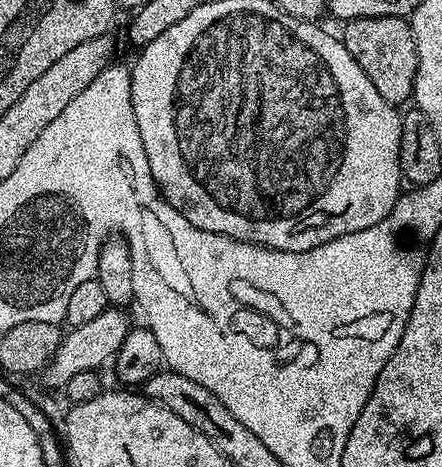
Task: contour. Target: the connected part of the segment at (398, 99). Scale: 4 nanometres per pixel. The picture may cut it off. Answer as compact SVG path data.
M380 16L351 20L345 28L346 49L354 55L356 62L360 62L364 74L368 74L380 98L395 106L402 106L405 100L409 101L414 95L414 79L418 65L416 42L409 23L400 16Z

